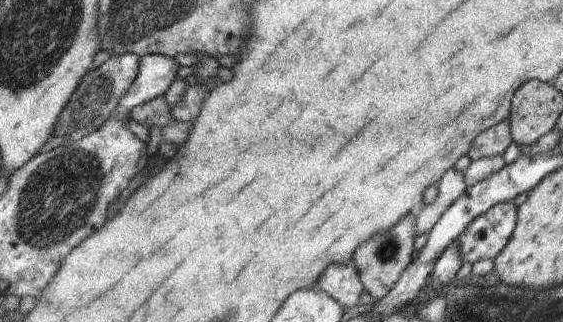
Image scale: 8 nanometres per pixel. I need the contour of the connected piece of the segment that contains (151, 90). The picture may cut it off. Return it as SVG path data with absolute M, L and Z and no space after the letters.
M160 54L142 57L138 78L120 99L119 108L132 113L144 103L165 95L177 79L178 69L180 66L172 57Z

